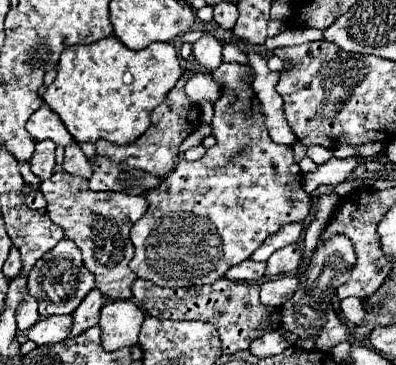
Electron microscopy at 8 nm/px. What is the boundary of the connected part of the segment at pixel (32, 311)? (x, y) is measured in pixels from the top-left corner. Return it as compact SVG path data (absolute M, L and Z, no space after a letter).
M28 295L28 297L22 301L22 305L18 305L18 309L16 309L16 325L18 325L20 329L32 327L32 325L40 319L36 309L38 309L38 305L36 305L34 297Z

